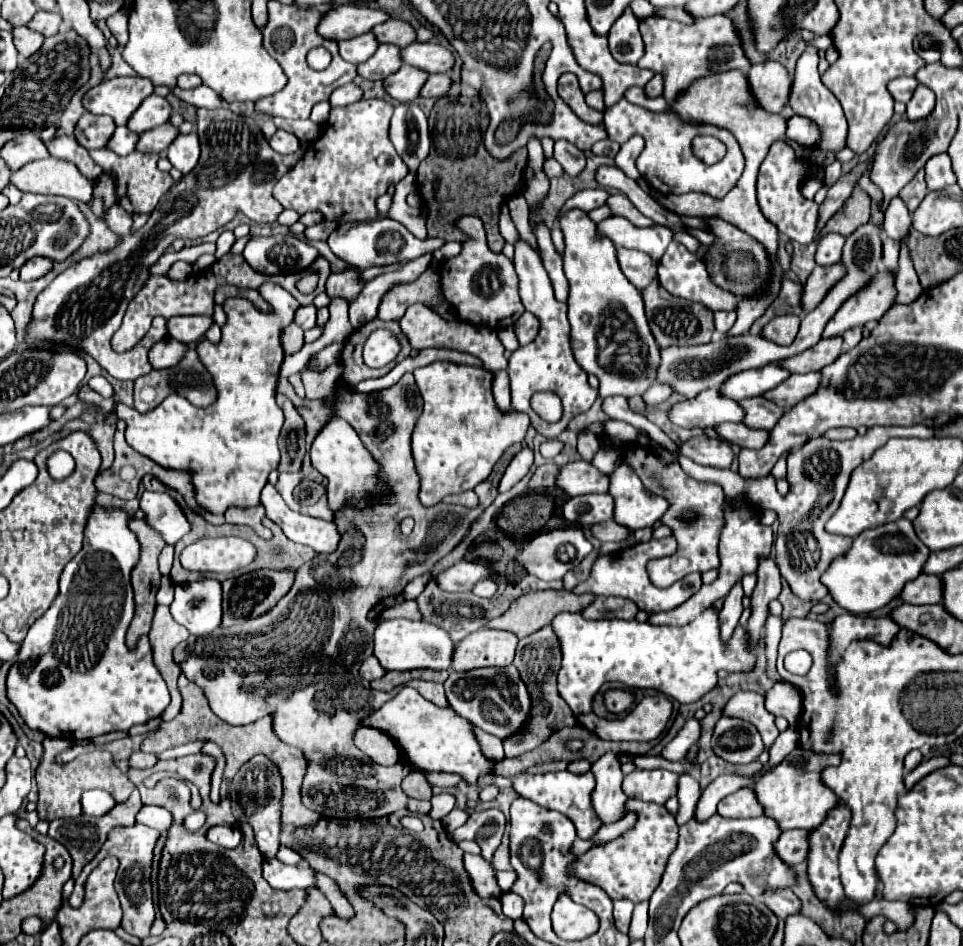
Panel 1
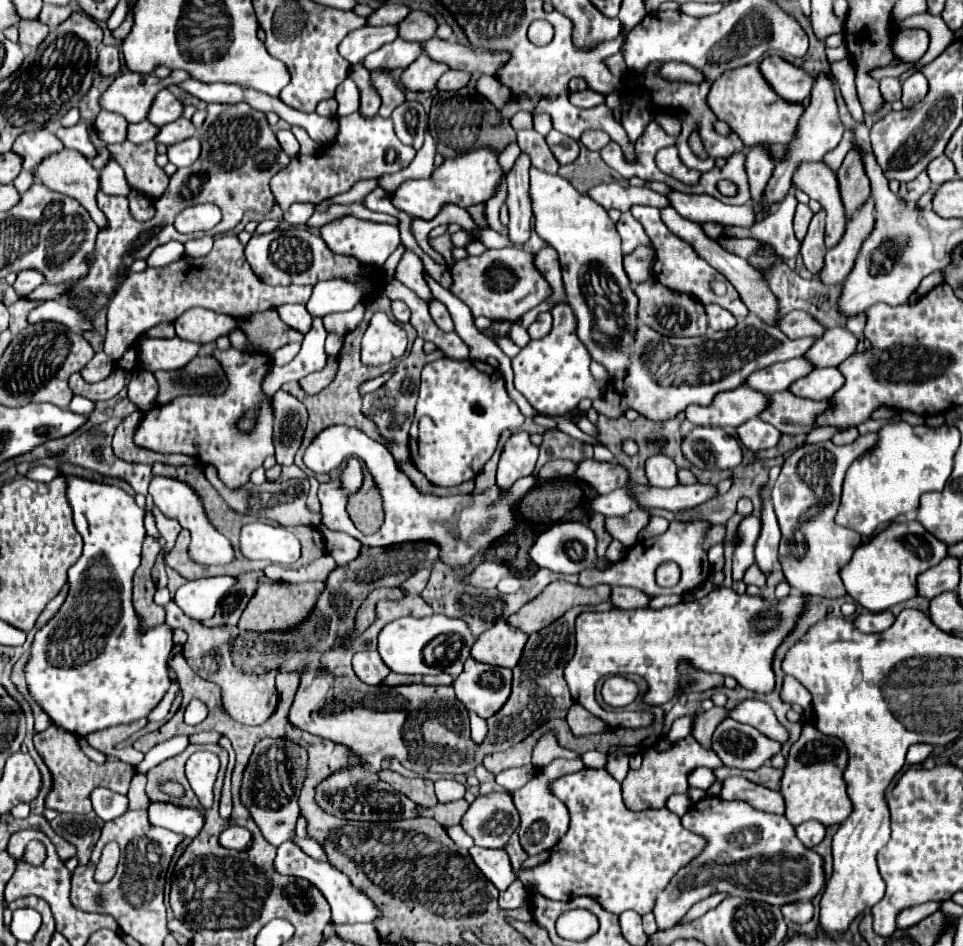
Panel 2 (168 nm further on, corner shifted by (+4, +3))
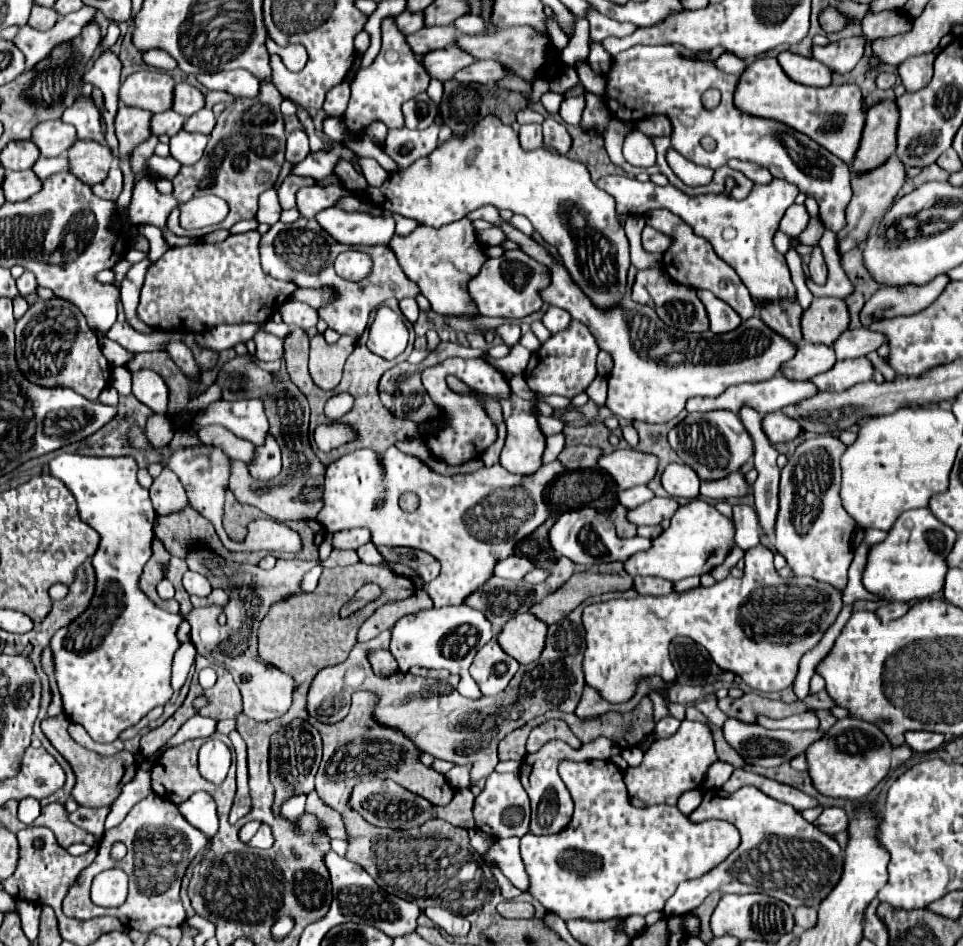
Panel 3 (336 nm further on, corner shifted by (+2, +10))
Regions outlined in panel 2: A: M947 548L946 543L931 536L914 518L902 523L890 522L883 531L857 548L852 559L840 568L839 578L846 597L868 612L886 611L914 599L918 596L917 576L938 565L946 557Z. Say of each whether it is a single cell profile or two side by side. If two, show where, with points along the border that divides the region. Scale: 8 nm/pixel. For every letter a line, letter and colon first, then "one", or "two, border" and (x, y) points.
A: one

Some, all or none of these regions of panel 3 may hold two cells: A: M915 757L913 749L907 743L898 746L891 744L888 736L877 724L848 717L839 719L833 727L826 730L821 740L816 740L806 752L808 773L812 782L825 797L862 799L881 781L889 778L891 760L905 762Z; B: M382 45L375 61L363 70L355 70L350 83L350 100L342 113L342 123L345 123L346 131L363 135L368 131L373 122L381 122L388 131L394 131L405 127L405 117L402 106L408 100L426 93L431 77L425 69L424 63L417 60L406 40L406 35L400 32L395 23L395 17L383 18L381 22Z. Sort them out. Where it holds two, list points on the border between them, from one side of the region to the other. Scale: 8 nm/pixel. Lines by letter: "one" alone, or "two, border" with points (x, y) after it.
A: one
B: one

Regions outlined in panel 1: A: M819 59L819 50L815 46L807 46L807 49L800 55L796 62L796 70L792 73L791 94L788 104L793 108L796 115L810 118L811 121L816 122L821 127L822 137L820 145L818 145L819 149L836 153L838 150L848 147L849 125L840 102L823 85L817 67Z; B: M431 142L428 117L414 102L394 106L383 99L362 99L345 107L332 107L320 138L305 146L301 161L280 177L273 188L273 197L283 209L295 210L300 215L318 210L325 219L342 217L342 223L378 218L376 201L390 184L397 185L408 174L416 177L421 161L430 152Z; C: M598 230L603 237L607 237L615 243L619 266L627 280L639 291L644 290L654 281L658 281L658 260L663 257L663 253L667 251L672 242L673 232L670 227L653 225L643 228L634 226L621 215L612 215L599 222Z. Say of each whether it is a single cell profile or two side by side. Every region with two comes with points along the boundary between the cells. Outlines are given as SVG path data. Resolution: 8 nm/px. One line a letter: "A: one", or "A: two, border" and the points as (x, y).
A: one
B: two, border (394, 106), (389, 121), (388, 137), (394, 150), (407, 166), (409, 173)
C: two, border (616, 247), (638, 249), (657, 261)

